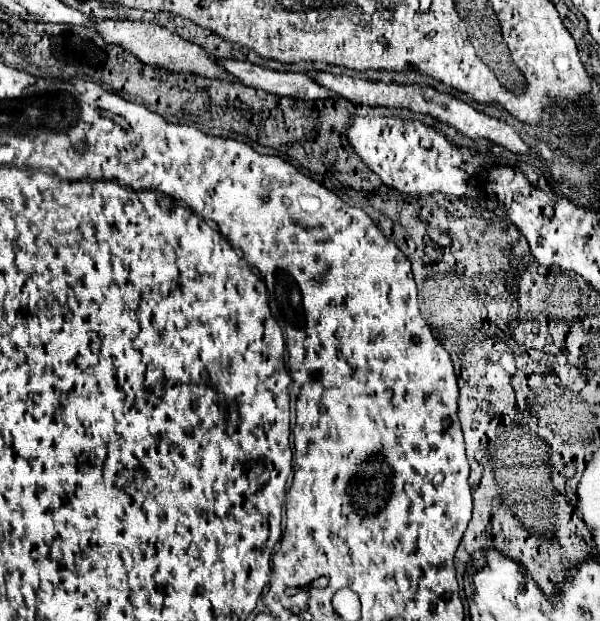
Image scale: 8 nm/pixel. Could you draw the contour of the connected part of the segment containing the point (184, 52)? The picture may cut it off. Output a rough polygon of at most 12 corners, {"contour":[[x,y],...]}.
{"contour":[[96,20],[108,44],[170,72],[228,78],[204,48],[156,22]]}

